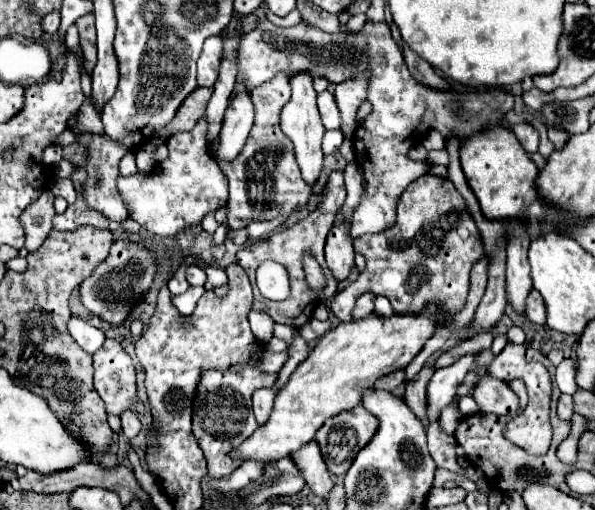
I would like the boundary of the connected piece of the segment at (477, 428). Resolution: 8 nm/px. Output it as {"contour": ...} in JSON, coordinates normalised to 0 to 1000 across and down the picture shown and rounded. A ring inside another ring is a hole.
{"contour":[[[889,684],[886,692],[886,708],[906,708],[919,720],[923,735],[928,743],[928,776],[926,776],[926,837],[929,837],[929,865],[926,865],[926,876],[916,892],[892,892],[886,888],[882,880],[869,876],[866,869],[859,869],[855,861],[845,857],[845,841],[849,841],[849,829],[852,829],[852,818],[842,818],[842,814],[832,814],[832,810],[798,810],[792,818],[778,818],[771,825],[771,837],[765,845],[765,861],[771,865],[771,873],[782,880],[782,892],[785,900],[808,916],[818,931],[818,943],[825,947],[829,959],[839,959],[842,967],[852,967],[852,963],[869,963],[876,967],[879,955],[886,955],[886,947],[892,943],[909,943],[909,947],[919,947],[926,943],[926,920],[936,920],[936,916],[926,916],[926,908],[936,908],[936,876],[943,865],[950,865],[956,857],[956,845],[960,845],[960,825],[943,825],[936,812],[936,790],[943,773],[933,743],[933,720],[923,712],[923,704],[909,692],[909,688],[899,688],[899,684]]]}

